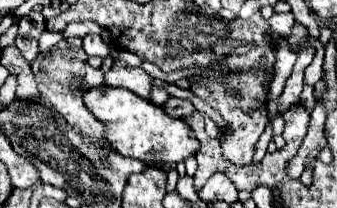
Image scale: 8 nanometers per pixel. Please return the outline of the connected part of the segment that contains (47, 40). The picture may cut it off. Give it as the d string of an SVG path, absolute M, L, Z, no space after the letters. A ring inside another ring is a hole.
M44 31L39 39L39 51L44 52L46 46L54 46L60 40L62 40L62 37L60 36L59 33Z

